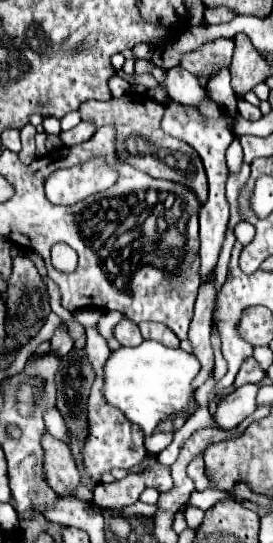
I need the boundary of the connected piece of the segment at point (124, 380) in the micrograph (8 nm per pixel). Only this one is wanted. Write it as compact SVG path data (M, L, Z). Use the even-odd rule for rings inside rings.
M143 341L137 347L119 347L109 355L103 367L103 397L131 423L139 425L145 437L149 437L161 419L181 413L189 407L195 391L191 381L199 369L201 365L195 355L181 349L163 347L157 341Z

